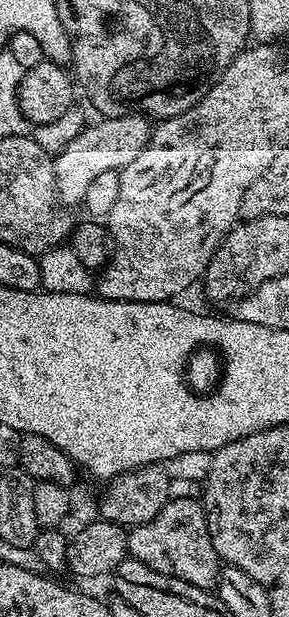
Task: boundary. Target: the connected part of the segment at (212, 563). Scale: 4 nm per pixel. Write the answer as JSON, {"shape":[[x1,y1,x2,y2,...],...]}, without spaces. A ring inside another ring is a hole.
{"shape":[[181,496,178,500,177,497,171,498,165,503,163,510,159,510,159,514,155,514,155,518,151,518,151,522,132,525,128,529,127,535,129,537,129,556,132,559,143,562,148,568,159,574,175,575,191,586,199,586,206,590,216,589,217,575,221,573,223,564,217,558,215,546,211,546,211,534,207,530,205,510,200,499,192,500,189,496]]}

